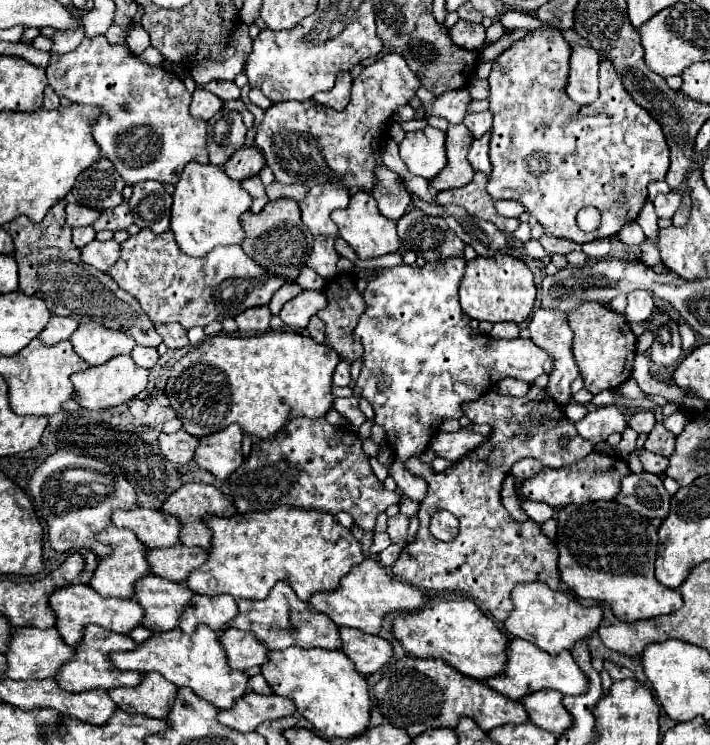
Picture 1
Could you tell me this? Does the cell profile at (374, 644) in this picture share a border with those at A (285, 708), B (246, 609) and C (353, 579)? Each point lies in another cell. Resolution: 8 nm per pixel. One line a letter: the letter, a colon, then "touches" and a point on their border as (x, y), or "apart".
A: apart
B: touches (339, 637)
C: touches (358, 629)

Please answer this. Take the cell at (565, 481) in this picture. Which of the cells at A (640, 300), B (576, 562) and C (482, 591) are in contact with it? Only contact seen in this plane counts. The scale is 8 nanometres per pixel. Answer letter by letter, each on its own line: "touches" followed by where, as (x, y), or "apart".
A: apart
B: touches (586, 502)
C: touches (568, 465)

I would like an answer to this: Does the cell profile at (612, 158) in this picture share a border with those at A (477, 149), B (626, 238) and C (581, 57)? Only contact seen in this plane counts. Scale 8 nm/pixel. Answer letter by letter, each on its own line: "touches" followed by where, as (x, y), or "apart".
A: touches (488, 154)
B: touches (625, 224)
C: touches (567, 80)

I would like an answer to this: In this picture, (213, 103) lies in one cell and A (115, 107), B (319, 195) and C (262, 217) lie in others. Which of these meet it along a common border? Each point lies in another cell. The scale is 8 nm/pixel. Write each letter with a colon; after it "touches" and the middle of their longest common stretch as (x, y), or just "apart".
A: touches (192, 113)
B: apart
C: apart

